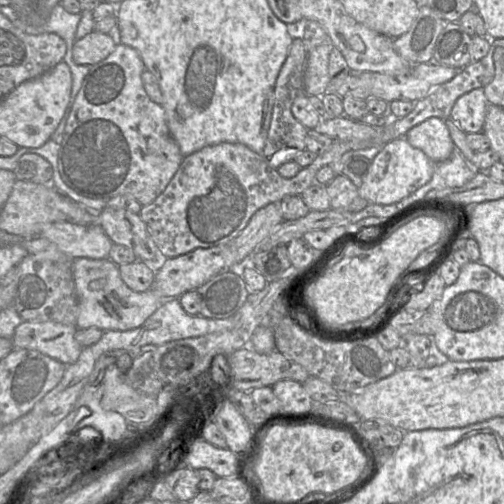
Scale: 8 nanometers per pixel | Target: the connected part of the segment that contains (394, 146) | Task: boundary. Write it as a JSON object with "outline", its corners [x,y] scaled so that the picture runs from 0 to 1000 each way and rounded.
{"outline":[[[804,272],[784,274],[760,288],[738,317],[734,339],[710,381],[732,405],[782,405],[849,363],[859,339],[861,323],[839,300],[815,290]]]}

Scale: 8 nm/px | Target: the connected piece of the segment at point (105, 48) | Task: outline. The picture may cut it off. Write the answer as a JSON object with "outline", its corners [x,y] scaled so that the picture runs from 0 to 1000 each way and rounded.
{"outline":[[[187,62],[149,81],[143,113],[151,127],[185,129],[208,117],[228,97],[230,85],[218,67]]]}

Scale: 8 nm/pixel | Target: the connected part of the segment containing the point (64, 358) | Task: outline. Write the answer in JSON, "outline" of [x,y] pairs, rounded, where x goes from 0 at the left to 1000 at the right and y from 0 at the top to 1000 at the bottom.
{"outline":[[[46,637],[24,669],[28,692],[77,696],[125,722],[149,720],[165,688],[151,677],[153,647],[113,639]]]}

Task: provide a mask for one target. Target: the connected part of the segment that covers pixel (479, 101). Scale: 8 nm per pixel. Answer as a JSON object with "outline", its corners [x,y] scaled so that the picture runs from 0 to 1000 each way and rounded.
{"outline":[[[940,177],[907,196],[893,236],[925,266],[952,264],[958,258],[966,194],[958,177]]]}

